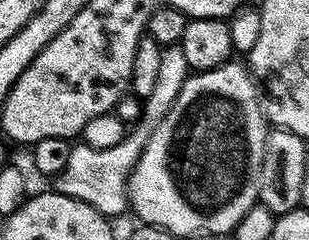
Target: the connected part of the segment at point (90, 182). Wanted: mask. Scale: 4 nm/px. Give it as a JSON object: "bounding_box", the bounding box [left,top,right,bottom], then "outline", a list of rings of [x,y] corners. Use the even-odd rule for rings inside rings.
{"bounding_box":[53,48,193,220],"outline":[[[181,48],[164,49],[161,56],[161,72],[158,73],[158,81],[153,94],[145,99],[143,116],[137,125],[128,133],[117,148],[105,148],[94,150],[86,144],[74,147],[69,156],[69,165],[61,176],[54,179],[53,190],[56,194],[64,194],[73,200],[81,201],[89,207],[101,212],[108,220],[116,220],[129,210],[129,187],[131,185],[131,173],[136,164],[141,160],[149,140],[161,128],[161,124],[169,116],[173,104],[181,96],[181,88],[185,88],[187,79],[193,72],[189,68],[189,60],[185,60],[185,52]]]}

